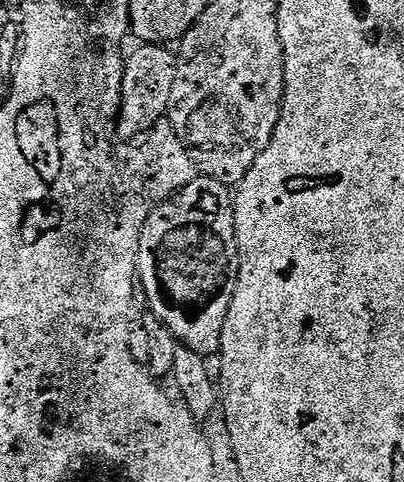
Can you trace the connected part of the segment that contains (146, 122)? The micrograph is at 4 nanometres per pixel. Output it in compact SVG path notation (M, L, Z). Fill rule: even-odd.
M146 43L139 46L133 54L127 59L126 74L122 82L121 107L118 112L116 131L121 134L122 139L131 140L135 137L148 133L162 118L161 117L169 108L179 76L179 60L170 51L170 47L163 44Z

